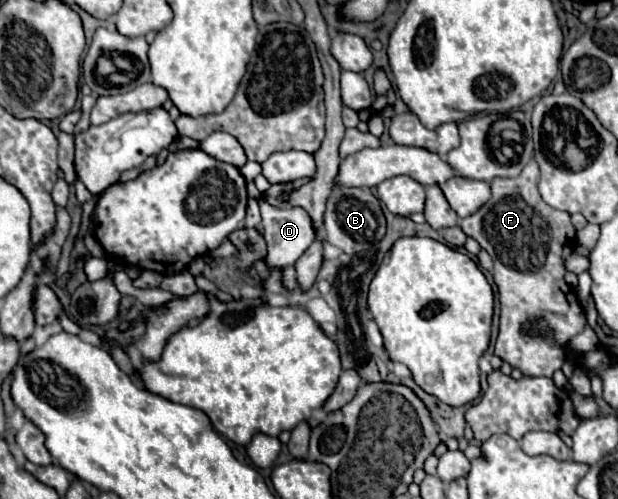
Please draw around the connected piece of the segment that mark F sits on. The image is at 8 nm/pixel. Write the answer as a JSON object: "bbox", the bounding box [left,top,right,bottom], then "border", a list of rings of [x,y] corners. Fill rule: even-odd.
{"bbox":[461,159,587,377],"border":[[[531,159],[519,177],[515,179],[493,179],[491,181],[491,199],[471,217],[461,219],[461,229],[465,235],[473,237],[493,259],[493,279],[499,289],[499,303],[501,303],[501,323],[499,323],[499,337],[495,343],[495,355],[501,361],[507,361],[513,369],[519,369],[525,377],[553,377],[557,369],[563,365],[563,347],[571,337],[583,331],[587,319],[579,299],[575,297],[573,287],[569,287],[563,279],[565,275],[565,255],[573,251],[575,245],[575,227],[571,225],[571,217],[565,211],[551,209],[537,191],[539,183],[539,165]],[[527,319],[541,319],[541,327],[547,331],[541,337],[527,339],[521,333],[521,325]]]}

